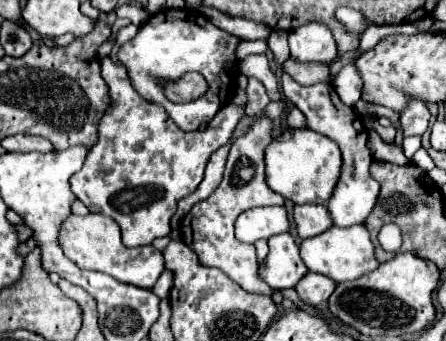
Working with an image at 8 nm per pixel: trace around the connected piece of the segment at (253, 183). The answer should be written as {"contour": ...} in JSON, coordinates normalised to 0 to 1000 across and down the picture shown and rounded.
{"contour":[[[570,229],[556,235],[552,276],[556,276],[552,340],[565,346],[565,370],[556,387],[547,387],[538,405],[529,405],[520,416],[493,545],[462,587],[439,592],[413,645],[426,645],[426,663],[417,674],[417,686],[426,680],[426,727],[444,745],[444,757],[457,780],[493,786],[516,821],[534,827],[556,856],[605,868],[610,845],[578,809],[578,762],[574,762],[570,716],[534,710],[525,692],[525,651],[547,616],[570,610],[570,604],[637,598],[637,581],[596,540],[596,504],[592,504],[592,440],[614,411],[610,352],[592,334],[592,317],[601,311],[605,287],[601,287],[587,240],[578,240]]]}

